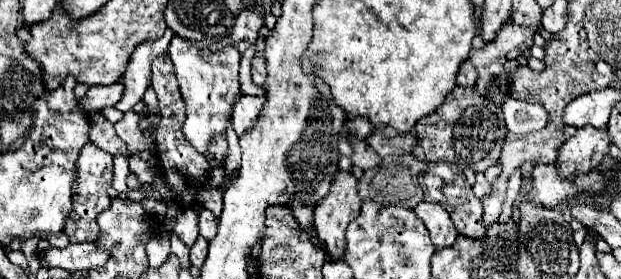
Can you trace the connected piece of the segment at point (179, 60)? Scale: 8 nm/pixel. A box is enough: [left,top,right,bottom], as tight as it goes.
[168,35,240,155]

